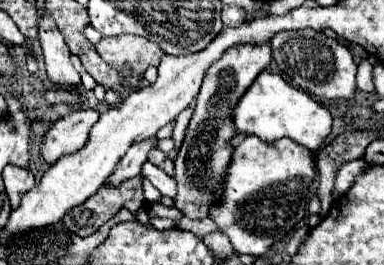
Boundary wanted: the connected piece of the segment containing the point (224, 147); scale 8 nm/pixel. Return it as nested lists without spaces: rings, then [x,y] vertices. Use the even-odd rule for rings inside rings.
[[[263,43],[263,45],[235,45],[209,67],[201,91],[197,95],[195,113],[189,121],[185,139],[175,157],[175,175],[173,175],[177,181],[175,207],[183,211],[185,217],[189,219],[209,217],[209,209],[213,209],[213,205],[217,205],[217,201],[221,199],[225,187],[225,173],[233,157],[231,139],[237,135],[237,127],[233,123],[231,113],[239,103],[239,97],[245,95],[249,85],[261,71],[269,67],[269,63],[271,63],[271,47],[269,43]]]

